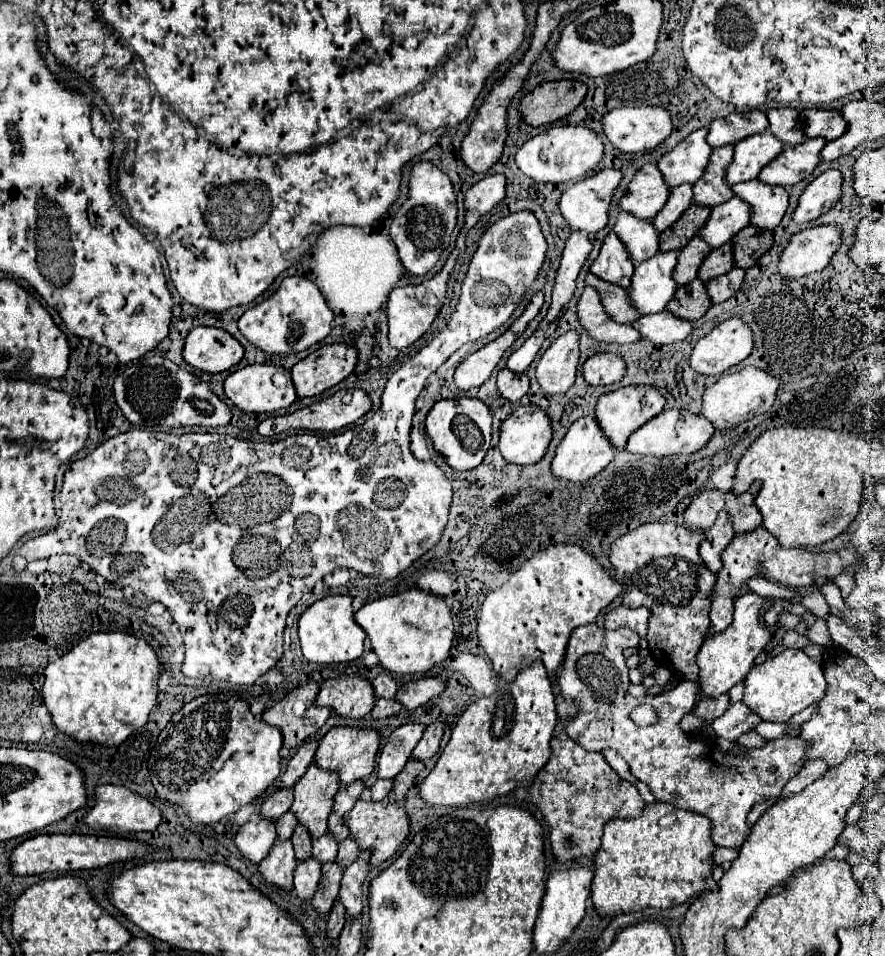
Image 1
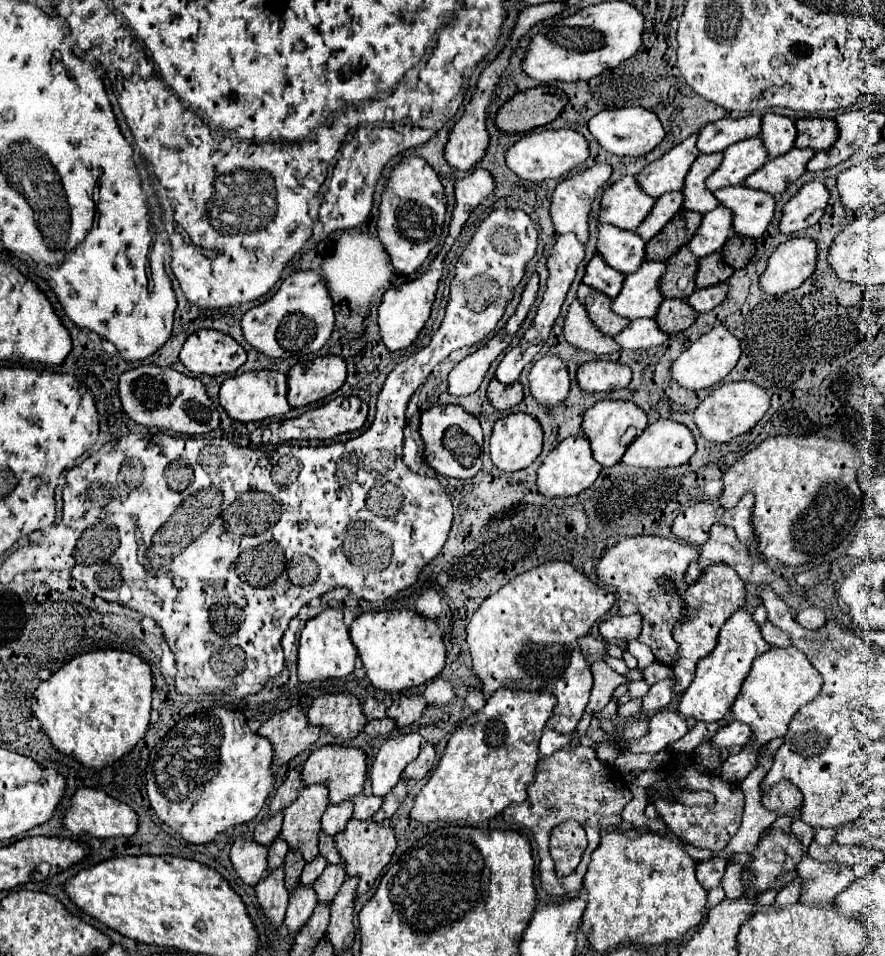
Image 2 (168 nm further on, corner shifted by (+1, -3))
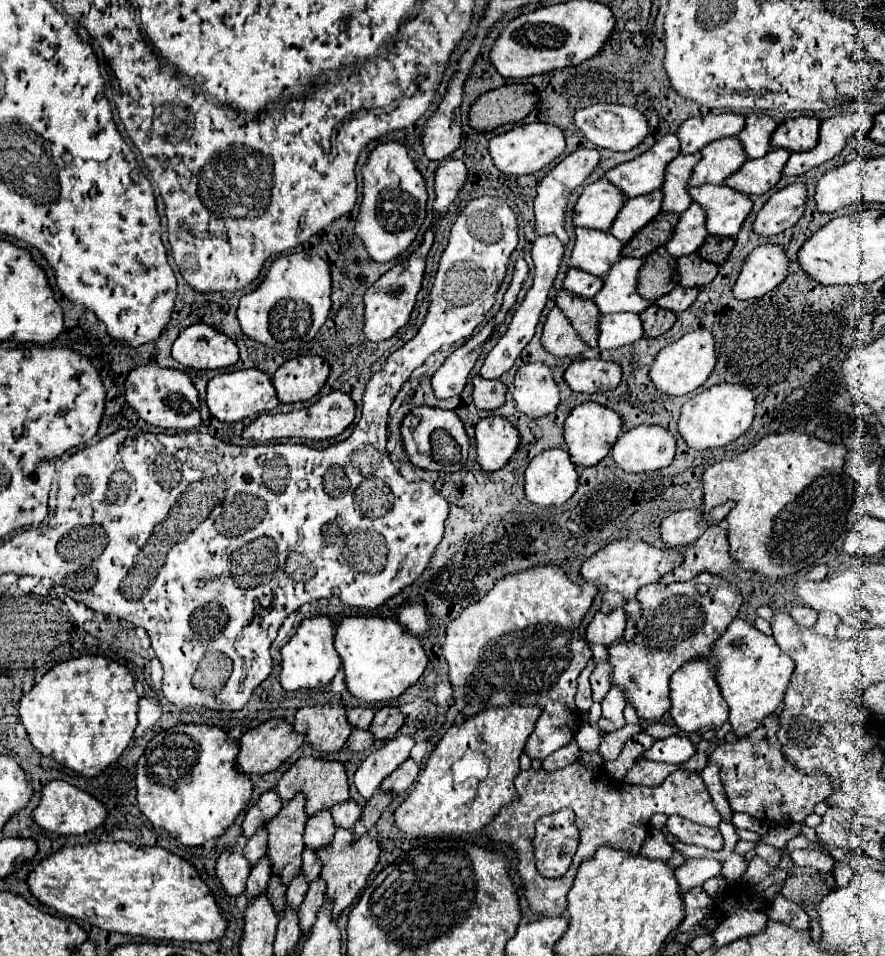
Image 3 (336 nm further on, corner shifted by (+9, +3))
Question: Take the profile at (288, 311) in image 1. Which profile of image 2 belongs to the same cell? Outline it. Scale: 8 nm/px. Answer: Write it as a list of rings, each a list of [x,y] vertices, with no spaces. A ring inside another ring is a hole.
[[[299,270],[287,276],[267,302],[245,312],[241,326],[245,340],[255,350],[269,358],[291,358],[317,352],[331,338],[333,322],[333,300],[323,276],[315,270]]]

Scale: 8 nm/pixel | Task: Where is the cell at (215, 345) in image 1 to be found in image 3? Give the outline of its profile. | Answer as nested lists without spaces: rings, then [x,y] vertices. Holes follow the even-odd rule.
[[[207,324],[185,328],[173,344],[173,358],[185,368],[215,370],[233,366],[239,360],[239,350],[231,338]]]

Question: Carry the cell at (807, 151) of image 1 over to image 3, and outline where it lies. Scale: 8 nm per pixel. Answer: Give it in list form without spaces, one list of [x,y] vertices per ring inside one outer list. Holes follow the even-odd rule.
[[[783,148],[769,150],[763,158],[747,160],[735,176],[729,176],[725,180],[727,186],[741,190],[743,194],[765,194],[769,192],[783,176],[783,168],[789,160],[791,152]]]

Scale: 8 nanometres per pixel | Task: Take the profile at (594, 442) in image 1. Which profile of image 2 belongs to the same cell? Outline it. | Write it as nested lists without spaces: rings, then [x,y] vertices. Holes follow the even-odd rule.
[[[569,436],[567,440],[563,440],[541,464],[539,474],[537,474],[537,488],[539,494],[547,496],[547,498],[563,498],[563,496],[577,496],[579,492],[587,490],[599,476],[601,472],[601,464],[595,462],[589,442],[585,440],[585,436]]]

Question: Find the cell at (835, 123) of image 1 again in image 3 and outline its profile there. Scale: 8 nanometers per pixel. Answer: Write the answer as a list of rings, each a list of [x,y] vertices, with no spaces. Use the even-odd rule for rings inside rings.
[[[809,116],[787,118],[773,134],[775,148],[787,148],[791,152],[805,152],[817,146],[819,140],[819,120]]]

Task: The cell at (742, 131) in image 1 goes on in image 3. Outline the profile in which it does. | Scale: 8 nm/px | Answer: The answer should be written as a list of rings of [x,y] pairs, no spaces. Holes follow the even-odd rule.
[[[707,114],[689,118],[677,130],[681,142],[681,154],[693,154],[713,140],[725,136],[737,136],[743,130],[743,126],[745,116],[741,114]]]

